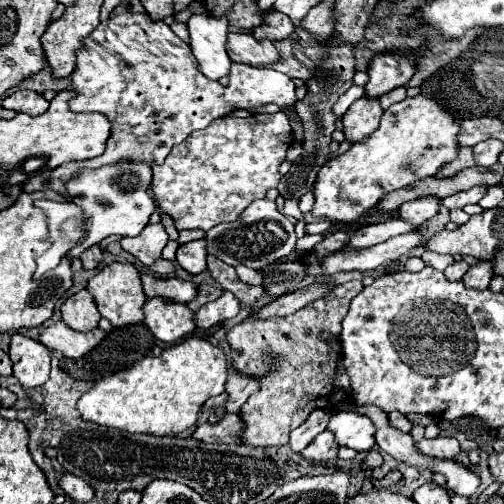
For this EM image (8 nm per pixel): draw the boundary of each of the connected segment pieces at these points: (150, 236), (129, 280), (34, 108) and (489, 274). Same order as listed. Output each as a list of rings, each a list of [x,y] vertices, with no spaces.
[[[162,223],[146,225],[140,235],[136,235],[136,237],[124,237],[124,239],[120,239],[120,243],[122,243],[124,251],[128,251],[140,263],[144,263],[144,265],[150,267],[156,259],[162,257],[162,249],[168,243],[168,233],[164,231]]]
[[[110,263],[106,267],[102,267],[98,271],[98,275],[94,275],[88,281],[88,291],[92,293],[98,311],[102,317],[106,317],[114,327],[124,327],[124,325],[132,325],[132,323],[140,323],[144,319],[144,303],[146,303],[146,295],[142,291],[142,283],[140,283],[140,273],[136,271],[134,265],[130,263]]]
[[[16,91],[2,101],[2,107],[14,109],[18,113],[28,113],[28,115],[34,117],[34,115],[48,111],[50,103],[36,91]]]
[[[478,261],[476,265],[472,265],[468,269],[468,273],[462,277],[466,287],[474,287],[474,289],[486,289],[490,285],[490,279],[494,277],[494,263],[486,263]]]

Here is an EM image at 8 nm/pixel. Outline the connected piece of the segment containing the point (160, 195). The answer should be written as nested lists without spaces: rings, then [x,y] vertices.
[[[278,111],[274,115],[256,113],[248,117],[222,117],[212,121],[206,129],[194,131],[184,143],[176,145],[166,157],[164,165],[152,167],[154,173],[154,193],[160,207],[174,219],[178,231],[182,229],[202,229],[208,231],[220,223],[236,221],[248,203],[262,199],[268,189],[280,183],[278,167],[286,159],[288,147],[294,143],[292,127],[288,117]]]

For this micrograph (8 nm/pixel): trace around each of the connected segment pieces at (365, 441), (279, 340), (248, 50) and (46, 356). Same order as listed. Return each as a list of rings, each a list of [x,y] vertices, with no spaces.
[[[336,411],[330,417],[328,431],[336,435],[338,445],[346,445],[358,453],[374,447],[374,427],[366,415]]]
[[[362,281],[336,285],[326,297],[298,309],[286,317],[256,319],[248,315],[242,323],[228,331],[232,347],[232,365],[244,375],[260,377],[262,389],[242,407],[244,429],[242,445],[280,447],[288,443],[288,435],[306,421],[314,409],[334,409],[334,403],[348,401],[350,381],[342,365],[340,347],[334,341],[322,341],[322,333],[340,333],[340,323],[348,315],[352,299],[364,289]]]
[[[228,33],[226,49],[234,63],[266,67],[280,61],[280,53],[270,41],[256,41],[250,33]]]
[[[14,333],[8,355],[14,365],[14,377],[24,389],[40,387],[50,377],[52,353],[40,341]]]

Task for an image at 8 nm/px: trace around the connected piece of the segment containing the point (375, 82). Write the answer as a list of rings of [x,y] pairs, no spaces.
[[[376,55],[368,67],[366,97],[380,99],[382,95],[406,85],[414,75],[414,57],[412,55]]]

